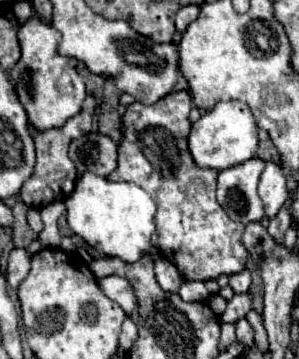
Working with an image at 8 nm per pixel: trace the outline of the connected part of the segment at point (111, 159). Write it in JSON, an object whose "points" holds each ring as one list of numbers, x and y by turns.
{"points":[[88,133,70,141,68,157,74,161,78,175,92,171,96,175,108,177,116,169,118,145,102,133]]}

